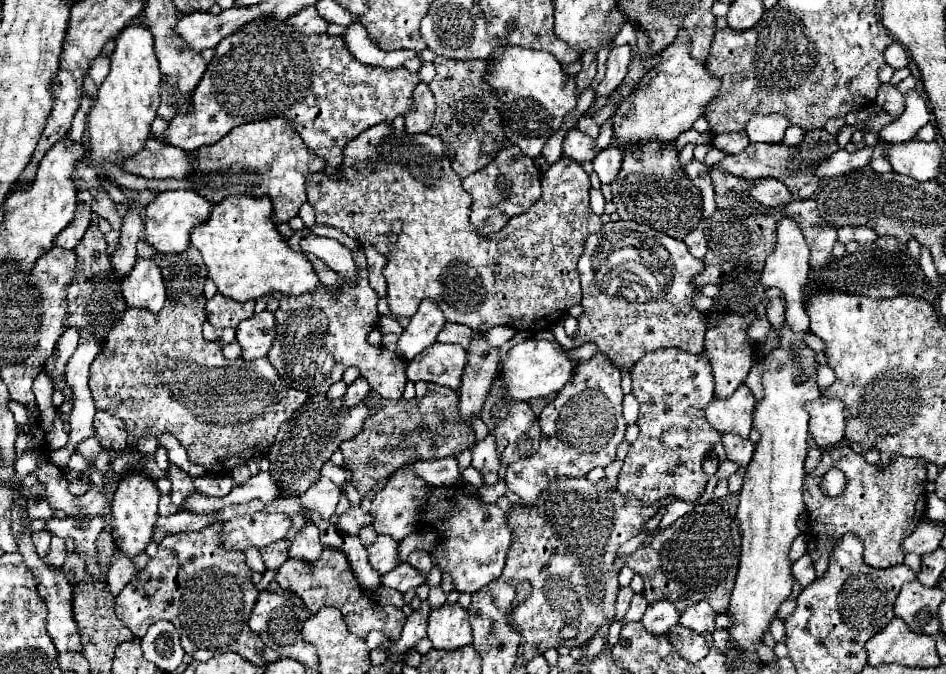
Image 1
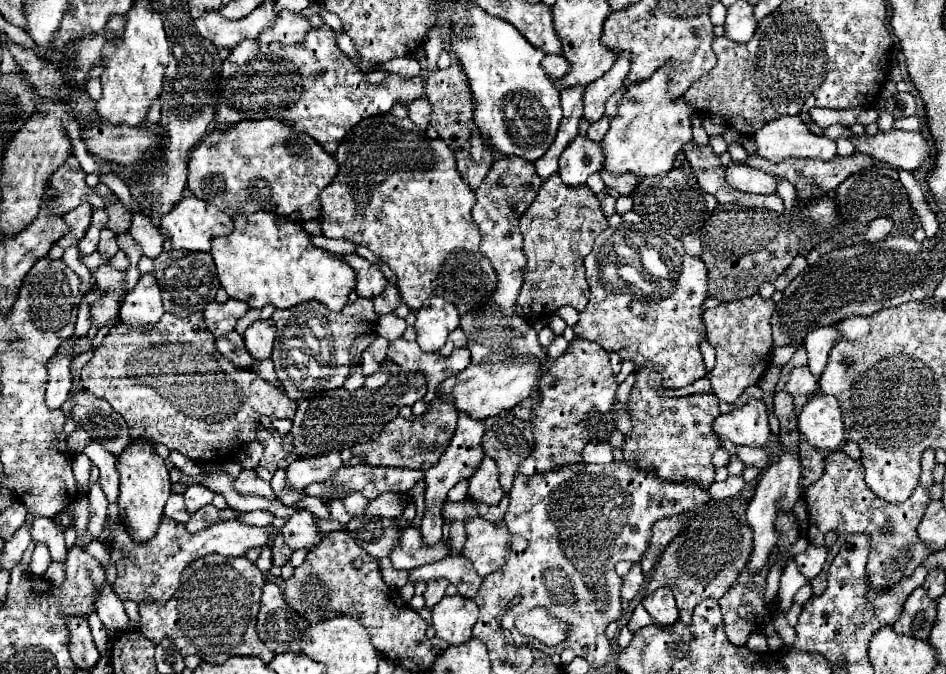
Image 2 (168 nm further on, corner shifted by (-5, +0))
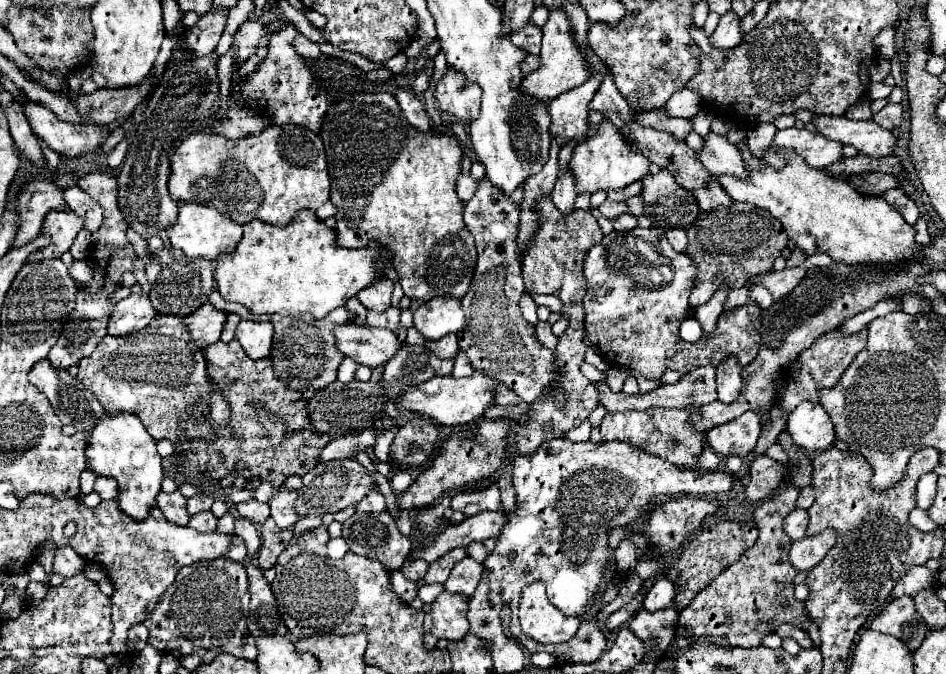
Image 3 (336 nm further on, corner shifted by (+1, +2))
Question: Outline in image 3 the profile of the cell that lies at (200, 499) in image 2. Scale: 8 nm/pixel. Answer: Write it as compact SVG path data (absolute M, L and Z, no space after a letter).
M206 494L194 496L194 498L188 500L188 514L194 516L194 514L198 514L198 512L208 512L210 506L212 506L212 502L214 502L214 500L212 500L210 496L206 496Z

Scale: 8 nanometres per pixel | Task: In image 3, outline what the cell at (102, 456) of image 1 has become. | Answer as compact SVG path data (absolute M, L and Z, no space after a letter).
M98 476L94 490L98 492L98 496L102 500L114 500L118 496L118 482L114 482L112 478L106 478L106 476Z

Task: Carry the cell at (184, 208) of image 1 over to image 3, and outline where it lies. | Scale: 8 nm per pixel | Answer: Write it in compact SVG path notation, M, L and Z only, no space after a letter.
M186 202L178 212L178 222L166 230L168 238L174 248L182 250L188 258L204 258L204 260L216 260L220 254L232 254L234 246L238 246L242 238L242 226L226 218L214 208L200 206L194 202Z

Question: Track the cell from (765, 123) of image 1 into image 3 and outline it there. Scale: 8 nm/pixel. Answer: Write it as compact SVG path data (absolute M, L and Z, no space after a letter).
M786 128L786 130L778 130L770 150L766 152L766 160L770 160L770 164L778 162L778 154L776 148L788 148L788 150L796 150L810 166L814 168L824 168L830 166L834 162L838 162L842 158L842 144L824 138L818 132L808 132L806 128L798 130L798 128Z

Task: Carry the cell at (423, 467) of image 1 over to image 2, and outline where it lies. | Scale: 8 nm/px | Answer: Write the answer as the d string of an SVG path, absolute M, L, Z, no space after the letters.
M356 464L354 468L346 468L342 466L336 474L334 480L330 480L338 490L332 496L326 496L326 500L330 498L344 498L350 492L360 492L364 494L368 500L374 500L376 496L384 494L384 492L408 492L414 488L414 484L418 484L420 480L424 480L424 472L426 470L410 470L410 468L384 468L384 466L370 466L370 464Z

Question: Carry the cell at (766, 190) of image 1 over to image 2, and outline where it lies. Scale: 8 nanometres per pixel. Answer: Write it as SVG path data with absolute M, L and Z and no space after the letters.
M732 162L726 168L726 182L748 194L776 194L776 176L760 172L756 168L750 168L742 162Z

